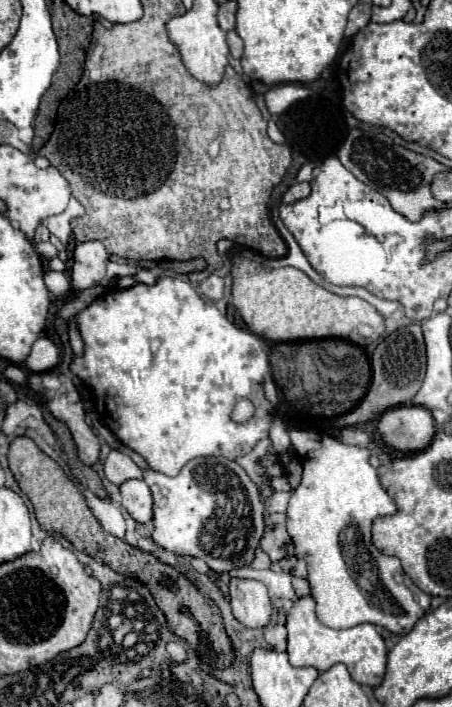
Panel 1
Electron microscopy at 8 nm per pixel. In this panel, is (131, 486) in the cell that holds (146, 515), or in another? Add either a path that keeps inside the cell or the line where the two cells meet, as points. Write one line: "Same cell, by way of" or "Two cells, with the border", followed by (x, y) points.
Same cell, by way of (148, 506)

